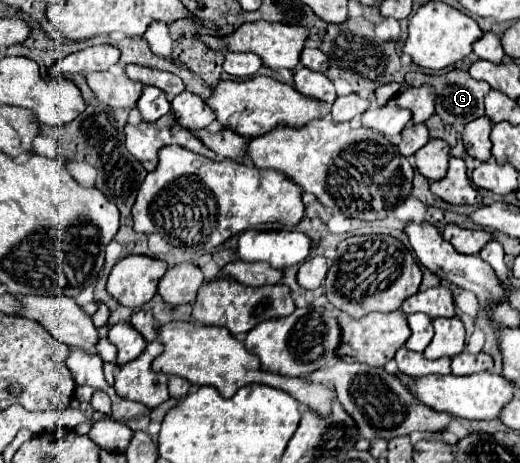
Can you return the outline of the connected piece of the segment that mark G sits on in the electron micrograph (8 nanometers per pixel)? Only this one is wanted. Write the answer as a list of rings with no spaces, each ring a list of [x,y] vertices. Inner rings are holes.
[[[453,69],[449,73],[441,73],[441,75],[423,75],[423,73],[407,73],[407,85],[409,87],[421,87],[425,83],[433,85],[435,91],[437,91],[437,99],[435,99],[435,113],[443,119],[443,123],[447,125],[467,125],[479,117],[485,115],[485,109],[483,109],[483,99],[485,95],[491,91],[491,87],[485,83],[485,81],[477,81],[473,79],[467,71],[461,71],[461,69]]]

